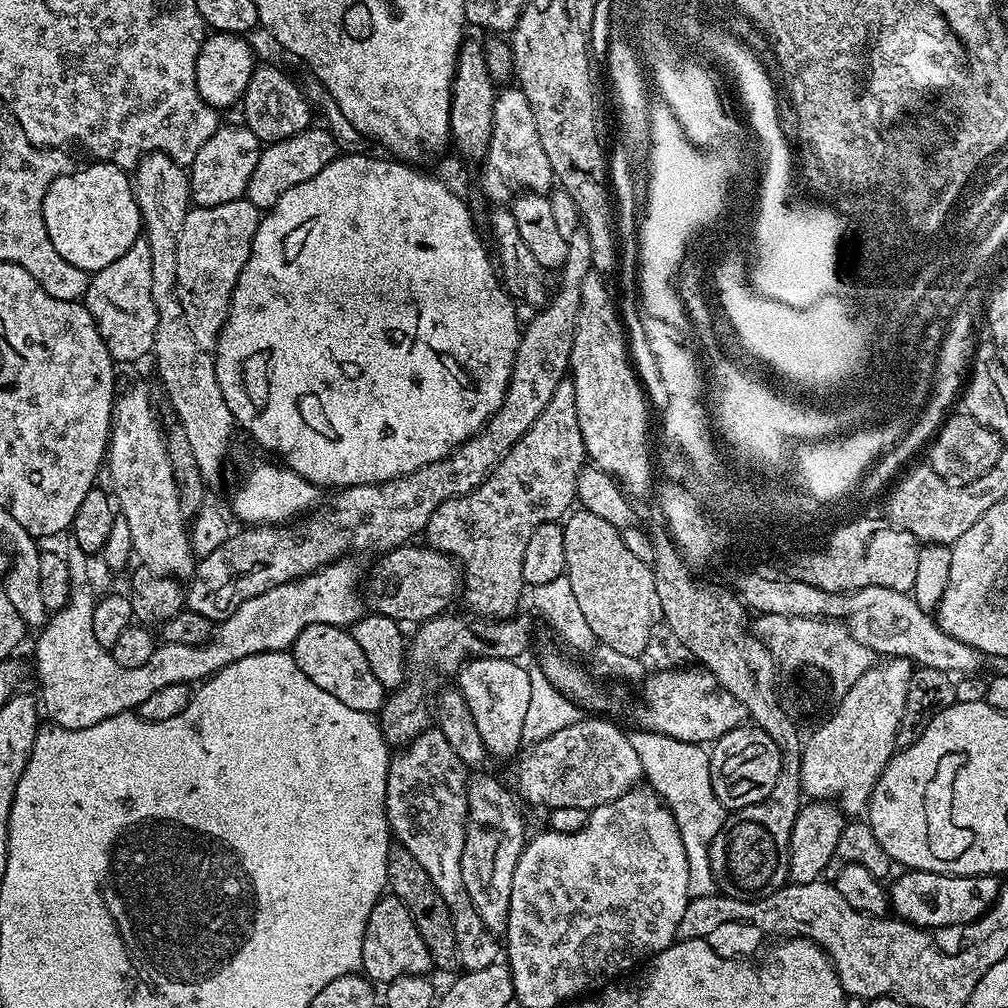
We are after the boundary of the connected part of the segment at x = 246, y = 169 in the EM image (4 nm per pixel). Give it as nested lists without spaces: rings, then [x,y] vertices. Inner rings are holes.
[[[225,123],[206,141],[206,146],[194,154],[194,162],[187,169],[190,200],[197,208],[222,206],[222,202],[234,202],[247,193],[250,174],[258,166],[262,141],[243,123]]]

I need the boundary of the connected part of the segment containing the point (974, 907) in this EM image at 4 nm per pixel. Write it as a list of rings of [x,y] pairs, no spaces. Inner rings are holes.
[[[901,871],[901,876],[890,884],[890,908],[899,919],[916,924],[920,928],[945,928],[955,924],[969,924],[992,907],[1000,896],[1000,876],[947,876],[937,872]]]

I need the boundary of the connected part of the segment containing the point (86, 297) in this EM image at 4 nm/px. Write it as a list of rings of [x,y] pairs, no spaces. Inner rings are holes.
[[[141,238],[126,250],[126,254],[122,254],[122,258],[118,258],[118,262],[110,262],[110,266],[91,273],[88,290],[82,297],[82,303],[96,320],[113,361],[121,365],[147,357],[154,346],[158,310],[154,306],[154,290],[150,290],[150,282],[154,282],[150,246]]]

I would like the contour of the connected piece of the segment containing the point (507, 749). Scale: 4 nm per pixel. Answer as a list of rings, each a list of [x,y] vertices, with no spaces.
[[[478,658],[467,661],[459,669],[458,687],[466,698],[466,706],[470,706],[470,714],[474,714],[478,734],[482,734],[482,742],[488,747],[489,757],[515,757],[524,744],[522,722],[529,708],[530,678],[529,669],[522,665],[515,660]]]

